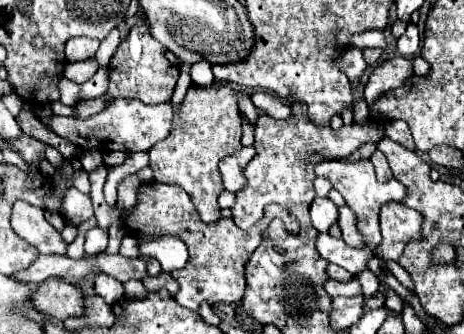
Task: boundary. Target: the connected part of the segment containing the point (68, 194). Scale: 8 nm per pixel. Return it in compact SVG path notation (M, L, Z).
M75 187L67 189L63 193L63 203L61 203L61 211L77 211L77 221L83 223L91 217L91 211L93 211L93 205L89 201L89 195L77 191Z

